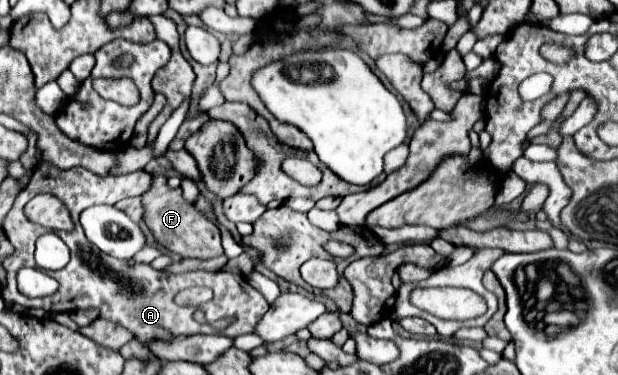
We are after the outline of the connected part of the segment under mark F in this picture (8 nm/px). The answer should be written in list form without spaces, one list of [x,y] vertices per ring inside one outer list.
[[[155,175],[155,183],[151,191],[143,195],[143,207],[149,207],[149,231],[153,233],[155,241],[171,253],[179,257],[193,257],[193,259],[213,259],[223,255],[221,235],[219,229],[207,221],[191,203],[183,199],[181,189],[169,189],[165,185],[165,175]]]

